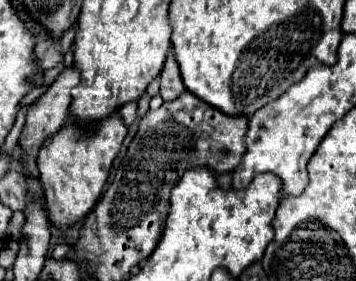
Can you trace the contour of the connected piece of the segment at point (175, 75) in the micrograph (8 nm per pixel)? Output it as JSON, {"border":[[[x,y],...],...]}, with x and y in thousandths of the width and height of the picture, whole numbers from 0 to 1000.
{"border":[[[489,178],[472,185],[472,206],[461,221],[461,242],[449,256],[449,342],[461,356],[489,356],[489,342],[500,342],[517,313],[511,270],[506,270],[506,242],[489,199]]]}

